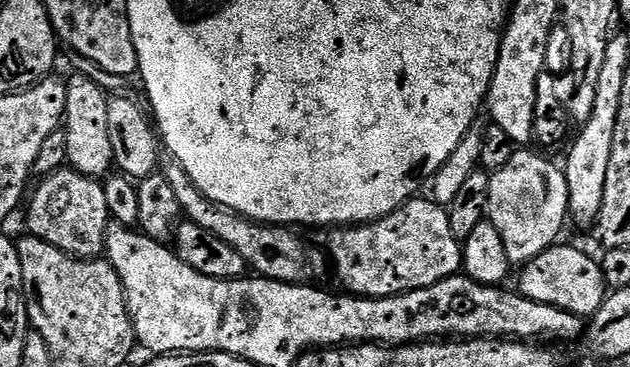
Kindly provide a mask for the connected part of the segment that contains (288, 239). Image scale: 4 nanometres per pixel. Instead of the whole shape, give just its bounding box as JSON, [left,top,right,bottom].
[162,161,310,284]

